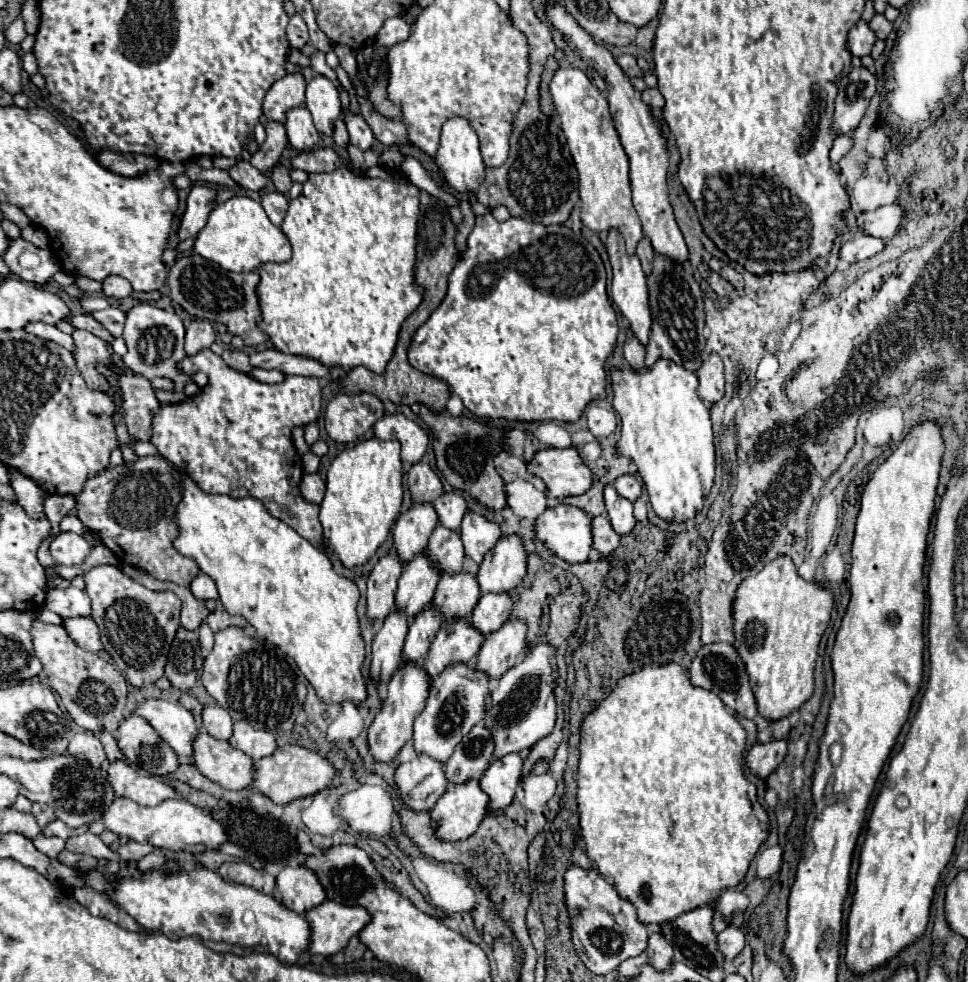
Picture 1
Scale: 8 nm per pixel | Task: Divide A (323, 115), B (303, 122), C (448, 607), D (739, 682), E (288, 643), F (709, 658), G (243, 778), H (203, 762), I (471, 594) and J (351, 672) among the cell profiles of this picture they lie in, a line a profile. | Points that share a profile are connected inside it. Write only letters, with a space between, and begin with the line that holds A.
A
B
C I
D F
E J
G H

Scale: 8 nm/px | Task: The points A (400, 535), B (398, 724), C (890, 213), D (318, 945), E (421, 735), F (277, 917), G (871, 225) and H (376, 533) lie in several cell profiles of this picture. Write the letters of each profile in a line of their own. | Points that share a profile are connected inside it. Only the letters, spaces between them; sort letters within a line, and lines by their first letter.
A
B
C G
D
E
F
H

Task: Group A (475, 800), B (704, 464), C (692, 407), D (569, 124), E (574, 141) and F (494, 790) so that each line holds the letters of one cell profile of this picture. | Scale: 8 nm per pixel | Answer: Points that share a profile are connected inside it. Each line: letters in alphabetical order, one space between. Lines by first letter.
A
B C
D E
F

